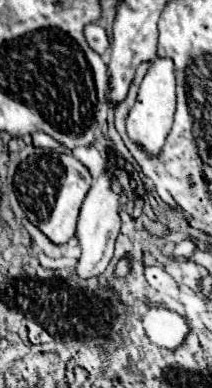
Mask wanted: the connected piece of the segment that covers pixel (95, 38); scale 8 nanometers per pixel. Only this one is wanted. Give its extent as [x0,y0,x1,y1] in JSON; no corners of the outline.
[84,23,110,55]

